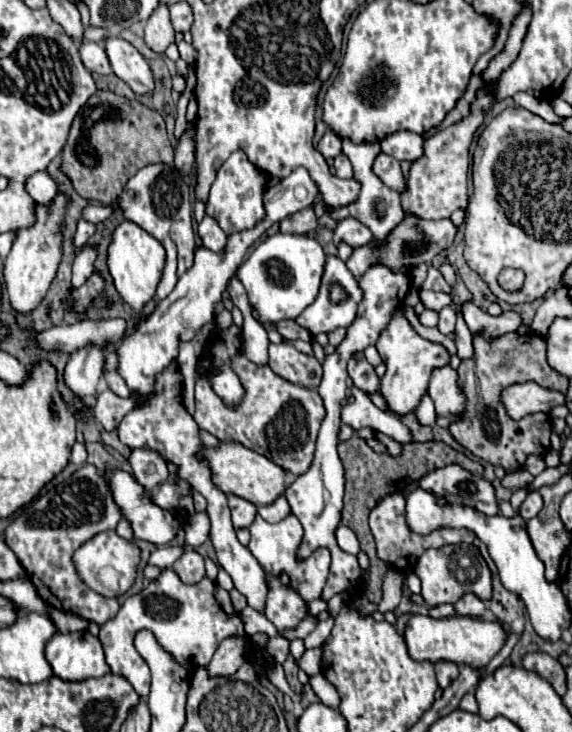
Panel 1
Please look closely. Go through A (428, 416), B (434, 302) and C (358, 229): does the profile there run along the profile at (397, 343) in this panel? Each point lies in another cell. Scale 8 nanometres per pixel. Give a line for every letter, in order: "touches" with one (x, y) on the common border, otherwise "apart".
A: touches (420, 402)
B: apart
C: apart

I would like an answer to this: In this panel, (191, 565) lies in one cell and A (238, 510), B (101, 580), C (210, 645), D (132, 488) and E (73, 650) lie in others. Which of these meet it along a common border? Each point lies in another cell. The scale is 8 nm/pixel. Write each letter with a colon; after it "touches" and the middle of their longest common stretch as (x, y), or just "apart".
A: apart
B: apart
C: touches (181, 579)
D: apart
E: apart

